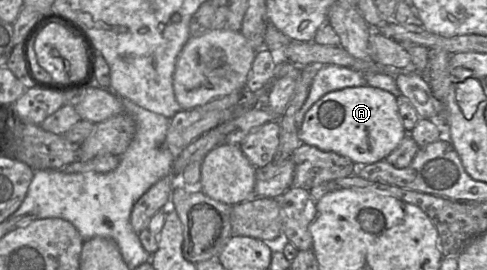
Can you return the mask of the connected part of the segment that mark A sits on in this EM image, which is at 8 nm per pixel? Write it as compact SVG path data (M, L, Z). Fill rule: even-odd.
M368 84L326 94L308 110L299 130L303 144L337 153L357 166L384 161L407 134L399 114L399 100L390 92Z

